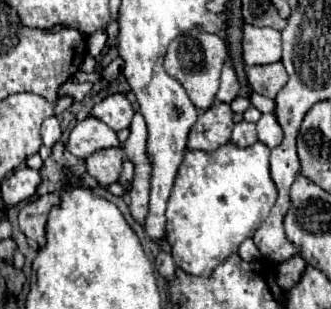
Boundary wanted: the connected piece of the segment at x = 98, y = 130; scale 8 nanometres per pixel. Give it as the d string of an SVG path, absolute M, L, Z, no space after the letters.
M91 115L87 119L79 121L71 129L69 139L65 143L65 147L79 159L87 159L91 153L95 153L99 149L119 147L119 145L123 145L123 143L117 139L115 131Z

